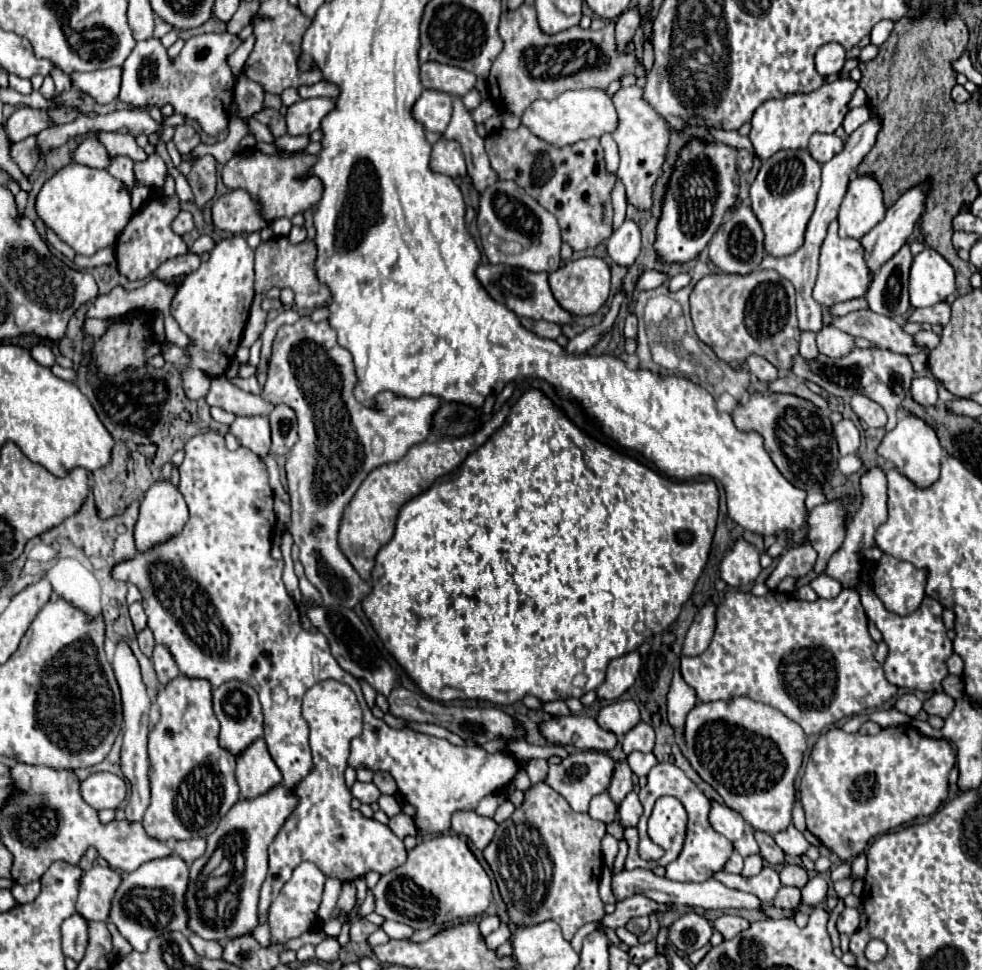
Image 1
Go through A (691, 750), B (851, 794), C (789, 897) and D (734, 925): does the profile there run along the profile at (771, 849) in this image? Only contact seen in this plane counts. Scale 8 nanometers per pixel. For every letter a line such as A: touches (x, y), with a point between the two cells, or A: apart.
A: touches (764, 832)
B: apart
C: apart
D: apart

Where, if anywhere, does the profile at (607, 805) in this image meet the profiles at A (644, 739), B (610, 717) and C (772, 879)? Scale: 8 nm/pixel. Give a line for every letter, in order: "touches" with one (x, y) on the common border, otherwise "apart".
A: apart
B: apart
C: apart

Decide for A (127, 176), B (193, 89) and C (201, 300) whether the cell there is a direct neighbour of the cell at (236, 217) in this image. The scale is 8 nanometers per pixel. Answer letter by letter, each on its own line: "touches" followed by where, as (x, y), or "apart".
A: apart
B: apart
C: touches (235, 234)

